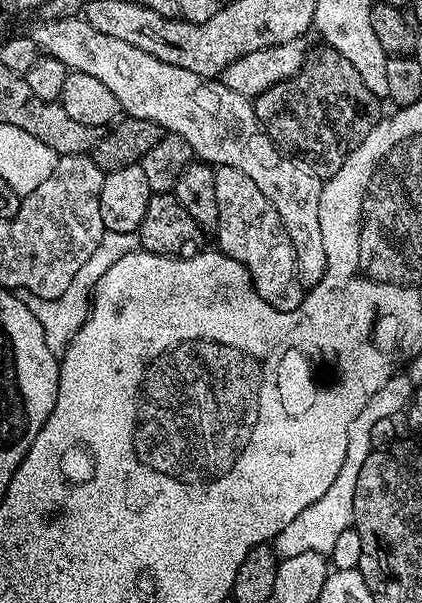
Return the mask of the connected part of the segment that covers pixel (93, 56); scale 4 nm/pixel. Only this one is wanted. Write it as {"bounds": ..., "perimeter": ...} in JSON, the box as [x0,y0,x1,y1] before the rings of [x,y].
{"bounds":[28,18,330,289],"perimeter":[[[85,18],[42,20],[38,22],[34,29],[29,30],[28,36],[35,41],[43,53],[48,54],[54,60],[64,62],[64,66],[69,71],[92,74],[92,78],[100,78],[100,82],[104,82],[104,86],[108,86],[108,90],[112,90],[112,94],[116,94],[118,107],[127,117],[135,116],[141,120],[151,120],[159,124],[166,132],[180,134],[180,138],[184,138],[184,142],[188,142],[188,146],[192,146],[195,157],[199,161],[211,166],[232,166],[236,170],[248,174],[248,178],[252,178],[252,182],[256,182],[256,186],[260,186],[260,194],[264,194],[264,198],[268,198],[268,202],[272,202],[276,214],[280,214],[280,222],[284,222],[284,226],[288,230],[288,238],[292,238],[292,246],[296,250],[296,262],[298,263],[298,280],[302,283],[303,289],[315,288],[322,281],[326,268],[330,264],[328,242],[320,230],[320,206],[318,203],[320,202],[320,190],[322,189],[323,181],[305,163],[291,158],[275,144],[273,138],[262,129],[262,124],[254,113],[253,103],[247,97],[236,94],[236,90],[228,90],[228,86],[224,86],[220,82],[211,82],[209,79],[192,74],[192,70],[180,70],[180,66],[168,66],[168,62],[160,62],[160,58],[152,58],[152,54],[144,54],[144,50],[136,50],[136,46],[128,46],[128,42],[120,42],[120,38],[111,38],[108,34],[100,34],[100,30],[92,30],[92,26]]]}

